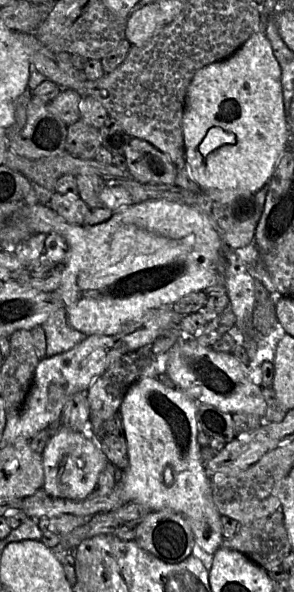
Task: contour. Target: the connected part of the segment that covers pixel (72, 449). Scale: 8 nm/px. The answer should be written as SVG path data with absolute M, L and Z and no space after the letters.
M62 424L50 437L42 454L44 469L43 488L54 498L80 500L91 494L100 473L109 462L97 442L85 431L74 431Z

